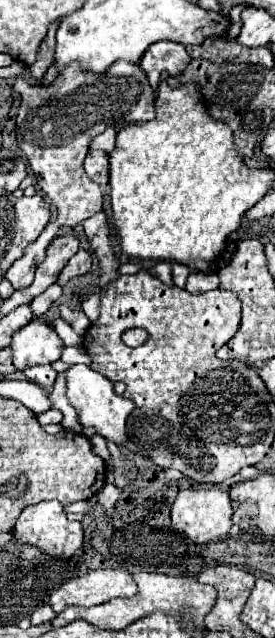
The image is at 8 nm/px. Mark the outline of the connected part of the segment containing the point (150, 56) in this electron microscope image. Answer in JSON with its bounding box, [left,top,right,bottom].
[140,41,190,91]

